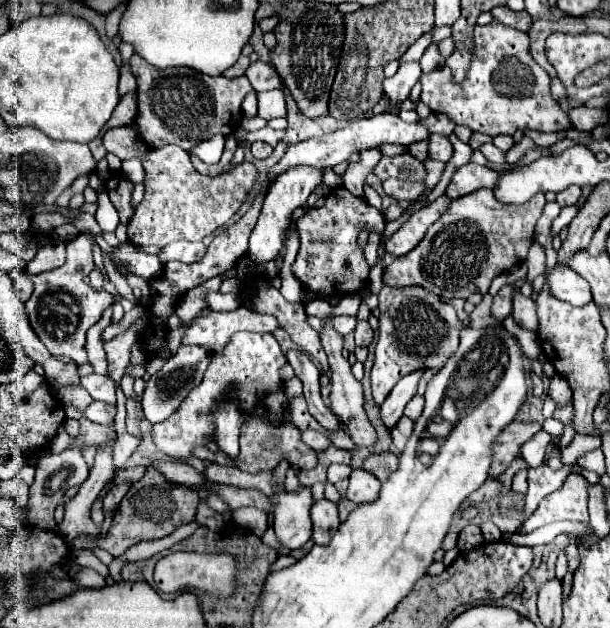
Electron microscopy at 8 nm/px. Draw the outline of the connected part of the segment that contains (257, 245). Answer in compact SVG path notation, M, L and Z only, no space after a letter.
M297 165L297 167L291 167L287 171L283 171L279 177L275 177L265 193L265 199L263 199L263 207L261 207L261 215L257 219L257 225L251 233L251 239L249 239L249 251L247 251L247 257L253 261L253 263L269 263L277 257L279 249L281 249L281 235L287 227L287 221L291 217L291 213L301 207L309 193L313 191L313 187L317 183L321 183L321 177L323 177L323 171L317 169L317 167L307 167L307 165Z

